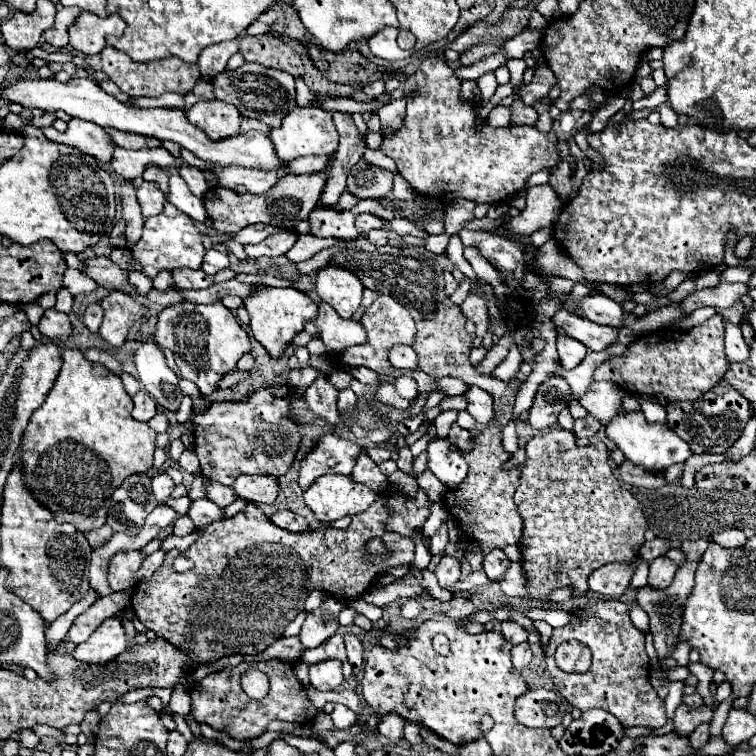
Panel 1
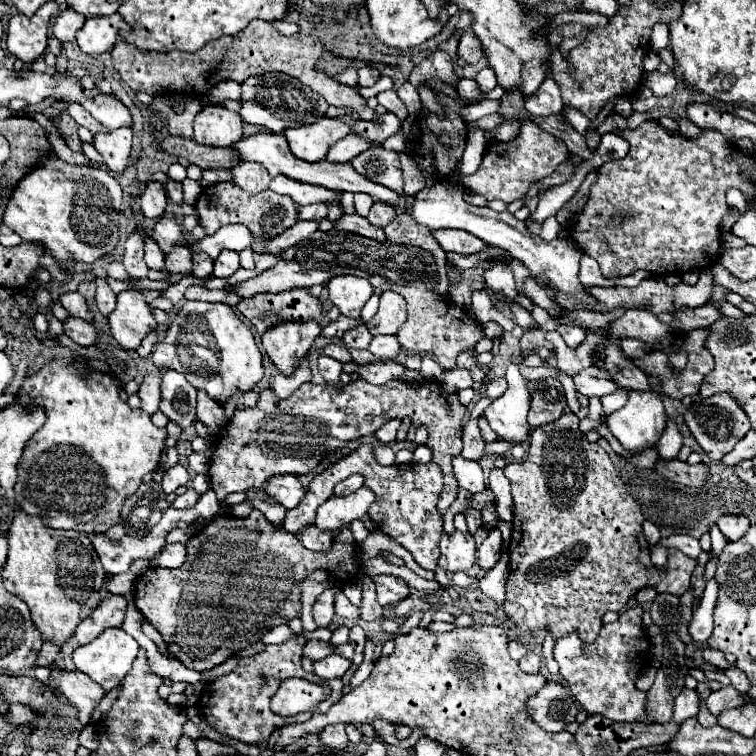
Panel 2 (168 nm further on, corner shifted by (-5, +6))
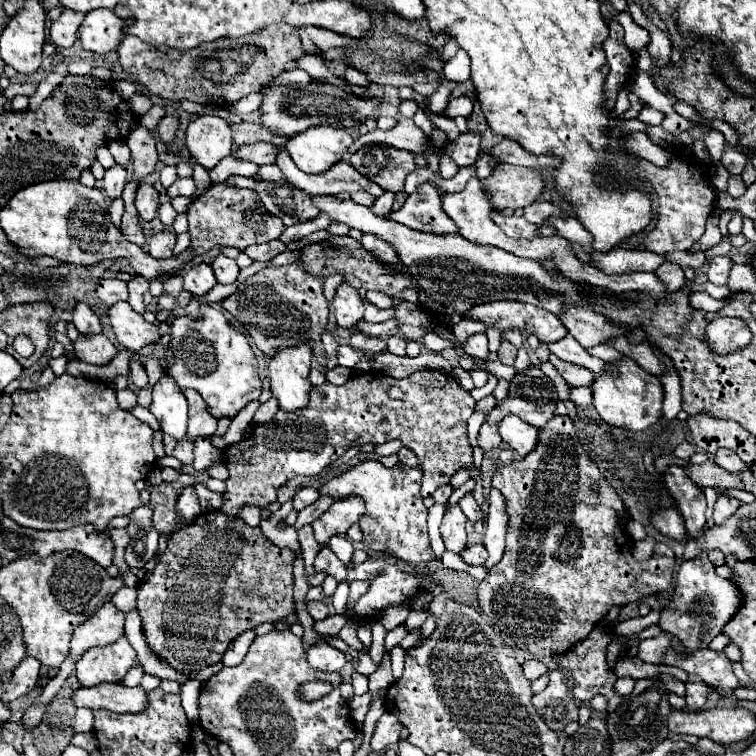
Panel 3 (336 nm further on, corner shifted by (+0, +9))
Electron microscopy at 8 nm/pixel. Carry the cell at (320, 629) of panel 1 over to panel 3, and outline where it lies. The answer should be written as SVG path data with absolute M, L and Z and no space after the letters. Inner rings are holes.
M308 602L308 614L314 620L324 620L328 616L328 606L324 602Z

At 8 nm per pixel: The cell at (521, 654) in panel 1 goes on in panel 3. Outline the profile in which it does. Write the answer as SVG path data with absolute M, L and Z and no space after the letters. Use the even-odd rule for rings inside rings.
M526 660L526 662L522 664L522 668L524 668L524 676L526 676L528 680L536 680L536 678L542 676L544 672L548 672L548 668L546 668L542 662L538 662L538 660Z

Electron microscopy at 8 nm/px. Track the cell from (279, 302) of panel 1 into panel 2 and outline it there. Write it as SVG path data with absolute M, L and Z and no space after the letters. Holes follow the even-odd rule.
M315 321L285 323L277 325L271 331L265 331L261 343L267 355L271 357L273 365L279 369L279 373L293 375L319 335L321 325L317 325Z

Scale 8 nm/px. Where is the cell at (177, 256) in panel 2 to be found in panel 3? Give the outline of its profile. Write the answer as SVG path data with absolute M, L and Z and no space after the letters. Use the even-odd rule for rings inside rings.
M160 231L152 236L148 244L148 252L155 259L163 260L172 256L173 249L177 241L177 235L172 231Z

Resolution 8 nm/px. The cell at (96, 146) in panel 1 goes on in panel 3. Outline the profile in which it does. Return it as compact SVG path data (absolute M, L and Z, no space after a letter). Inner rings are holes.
M114 164L104 174L104 192L110 198L118 198L122 194L122 188L126 184L126 170L120 164Z

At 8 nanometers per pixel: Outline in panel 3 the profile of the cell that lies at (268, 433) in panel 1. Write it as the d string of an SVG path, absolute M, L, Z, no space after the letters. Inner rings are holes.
M420 370L400 380L380 374L380 372L364 372L364 374L352 374L344 386L334 386L330 382L314 386L310 394L310 402L308 406L304 406L304 410L296 410L296 412L278 410L278 424L276 422L256 424L250 436L226 448L224 464L230 472L230 478L226 480L226 492L222 494L222 500L224 500L222 512L228 516L238 516L238 510L244 504L266 506L270 502L276 502L276 492L290 478L318 476L326 466L338 460L350 446L368 444L368 442L382 444L394 438L400 438L404 446L408 446L420 460L423 470L422 498L430 498L436 488L448 484L456 470L470 468L472 478L476 478L474 496L476 500L480 500L482 476L480 472L474 470L472 446L466 436L466 420L472 416L474 404L476 400L470 396L470 392L462 390L460 384L450 374L438 372L438 370Z

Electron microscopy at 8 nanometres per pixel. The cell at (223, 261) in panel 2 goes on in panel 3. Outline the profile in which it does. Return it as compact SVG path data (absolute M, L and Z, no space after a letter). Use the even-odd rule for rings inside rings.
M218 254L218 256L214 258L212 270L214 270L214 276L216 276L216 280L218 280L220 284L232 284L232 282L236 282L238 272L240 272L236 260L232 260L232 258L224 256L224 254Z

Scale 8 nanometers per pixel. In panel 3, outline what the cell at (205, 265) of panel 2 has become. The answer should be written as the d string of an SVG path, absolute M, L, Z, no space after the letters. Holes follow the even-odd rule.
M200 262L192 268L188 268L184 274L184 288L188 292L192 292L194 296L206 294L214 284L216 284L214 272L212 272L210 264L206 264L206 262Z

